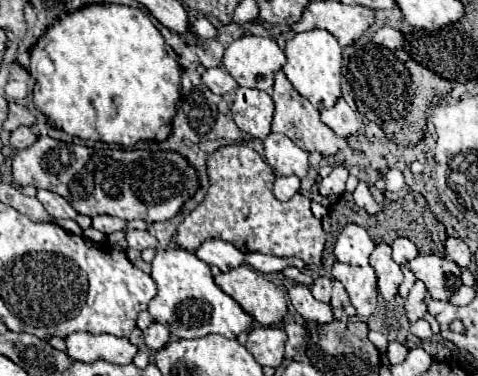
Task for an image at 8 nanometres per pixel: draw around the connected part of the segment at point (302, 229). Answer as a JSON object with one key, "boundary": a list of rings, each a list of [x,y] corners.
{"boundary":[[[227,145],[223,149],[217,149],[209,161],[207,161],[207,169],[209,169],[209,195],[207,199],[195,209],[191,211],[179,225],[177,229],[177,243],[179,247],[187,249],[187,251],[195,251],[205,239],[225,239],[229,243],[233,243],[237,249],[241,249],[243,253],[249,251],[259,251],[259,253],[269,253],[269,255],[277,255],[277,257],[299,257],[303,259],[307,265],[311,263],[319,263],[321,261],[321,253],[325,247],[325,239],[327,233],[321,227],[321,221],[313,217],[309,205],[311,201],[297,193],[293,195],[293,199],[281,203],[273,197],[271,189],[273,189],[273,169],[247,145]]]}

